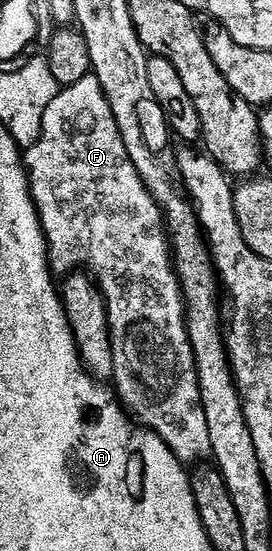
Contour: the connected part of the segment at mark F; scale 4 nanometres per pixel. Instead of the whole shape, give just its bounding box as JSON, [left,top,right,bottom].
[21,75,210,462]

